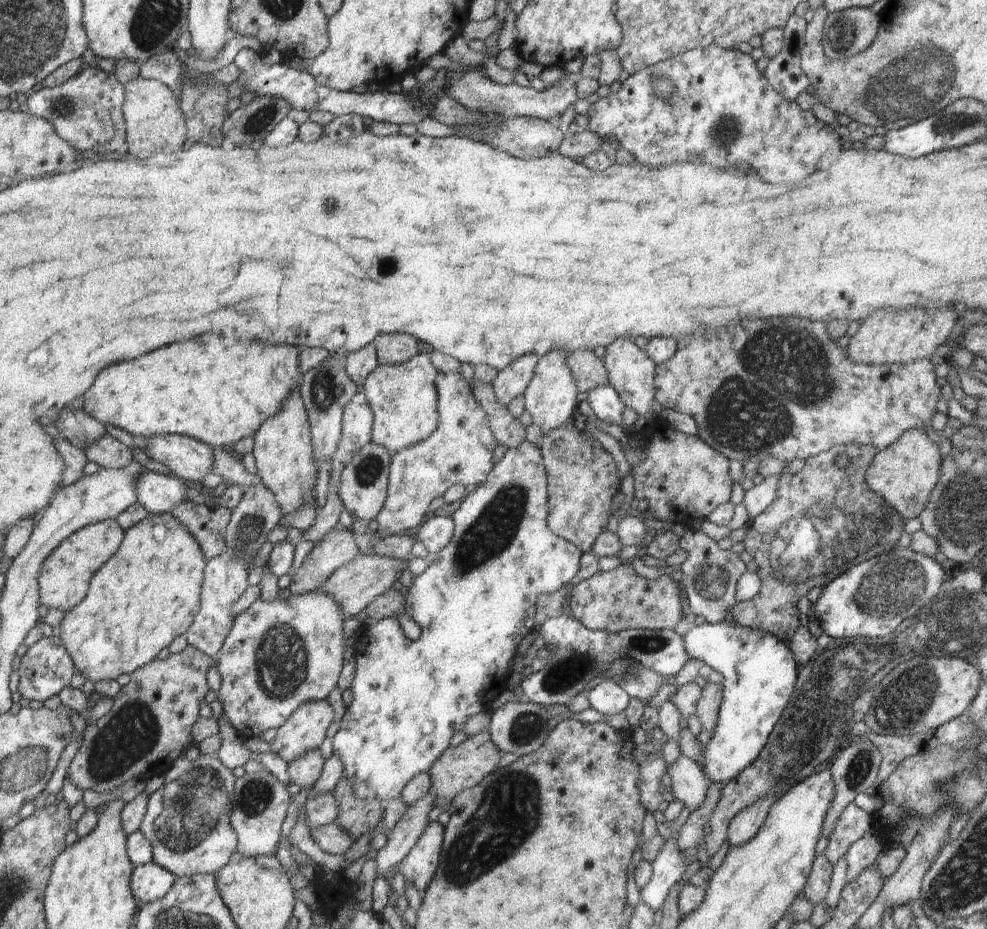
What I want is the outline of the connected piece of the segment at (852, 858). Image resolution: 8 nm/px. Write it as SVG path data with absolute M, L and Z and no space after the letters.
M870 836L852 843L845 854L847 862L846 884L854 880L864 869L870 868L884 847L882 844L874 842Z

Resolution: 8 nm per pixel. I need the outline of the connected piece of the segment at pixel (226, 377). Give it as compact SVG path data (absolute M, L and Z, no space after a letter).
M225 330L224 338L218 336L218 334L202 334L202 336L196 336L196 338L190 338L190 340L184 340L184 342L178 342L178 344L170 344L170 346L164 346L160 350L154 350L150 354L144 354L140 358L136 358L134 362L120 362L120 364L114 364L106 370L102 370L98 374L98 378L94 380L92 388L84 394L84 404L82 410L87 412L90 416L93 416L96 420L103 422L104 424L112 424L112 426L118 426L122 430L126 430L131 435L144 436L144 438L152 435L182 435L189 436L194 440L199 440L213 449L216 448L229 448L231 445L236 444L243 439L250 439L256 434L256 431L264 424L270 417L277 415L282 408L283 403L288 398L288 395L292 393L300 384L301 376L298 364L298 350L288 346L288 344L266 344L266 342L256 342L256 340L242 340L238 338L230 330Z

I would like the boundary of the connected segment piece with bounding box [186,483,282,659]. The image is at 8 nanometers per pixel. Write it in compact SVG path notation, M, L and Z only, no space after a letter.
M262 483L241 489L243 490L242 499L231 510L231 517L227 524L226 549L219 557L207 560L203 570L199 611L186 631L187 644L195 646L214 659L236 618L232 616L230 607L249 586L246 582L249 574L247 566L260 550L260 546L267 541L268 533L282 520L281 508L277 504L274 493Z

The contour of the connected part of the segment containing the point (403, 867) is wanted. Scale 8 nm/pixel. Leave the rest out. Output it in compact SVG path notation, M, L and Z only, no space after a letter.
M439 821L429 822L418 842L395 869L418 890L426 889L433 879L440 862L444 831L445 827Z

